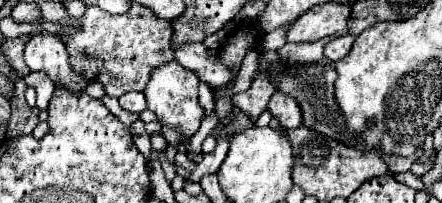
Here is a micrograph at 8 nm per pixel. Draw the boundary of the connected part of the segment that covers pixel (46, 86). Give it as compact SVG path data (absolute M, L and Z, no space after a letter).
M32 71L30 75L24 77L24 83L26 83L28 87L34 87L34 89L36 89L36 95L38 95L36 105L38 105L38 109L42 109L42 111L48 109L48 103L50 103L52 93L54 93L54 83L52 83L52 79L50 79L44 71Z

